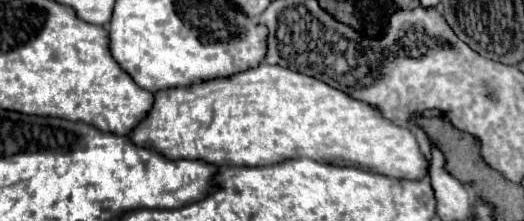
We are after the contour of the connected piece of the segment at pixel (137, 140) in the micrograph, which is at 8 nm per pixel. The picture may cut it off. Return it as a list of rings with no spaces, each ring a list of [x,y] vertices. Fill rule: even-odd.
[[[260,64],[226,78],[212,78],[194,82],[192,86],[156,92],[150,112],[138,122],[136,128],[128,132],[128,140],[140,148],[158,152],[168,160],[204,160],[218,168],[266,166],[290,158],[312,158],[316,162],[352,166],[366,172],[408,180],[422,178],[428,168],[428,162],[420,154],[410,128],[386,122],[372,106],[354,100],[316,78],[270,64]]]

